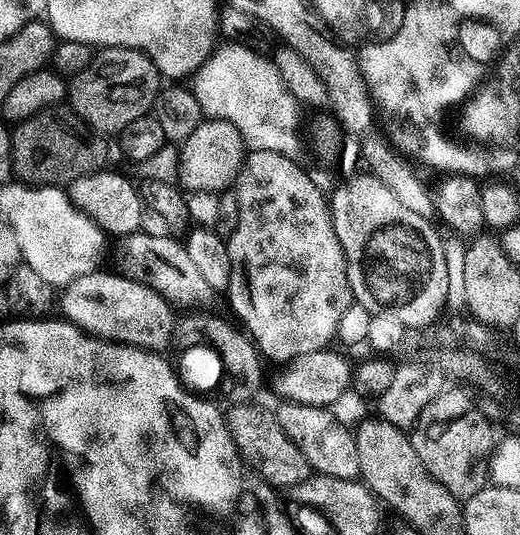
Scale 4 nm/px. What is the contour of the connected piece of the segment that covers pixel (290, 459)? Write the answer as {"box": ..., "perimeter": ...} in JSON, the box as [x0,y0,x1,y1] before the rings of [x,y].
{"box":[225,403,310,489],"perimeter":[[[233,403],[225,413],[225,424],[231,431],[231,439],[245,464],[268,486],[290,489],[310,476],[309,464],[295,443],[287,439],[280,427],[276,412],[258,403]]]}

